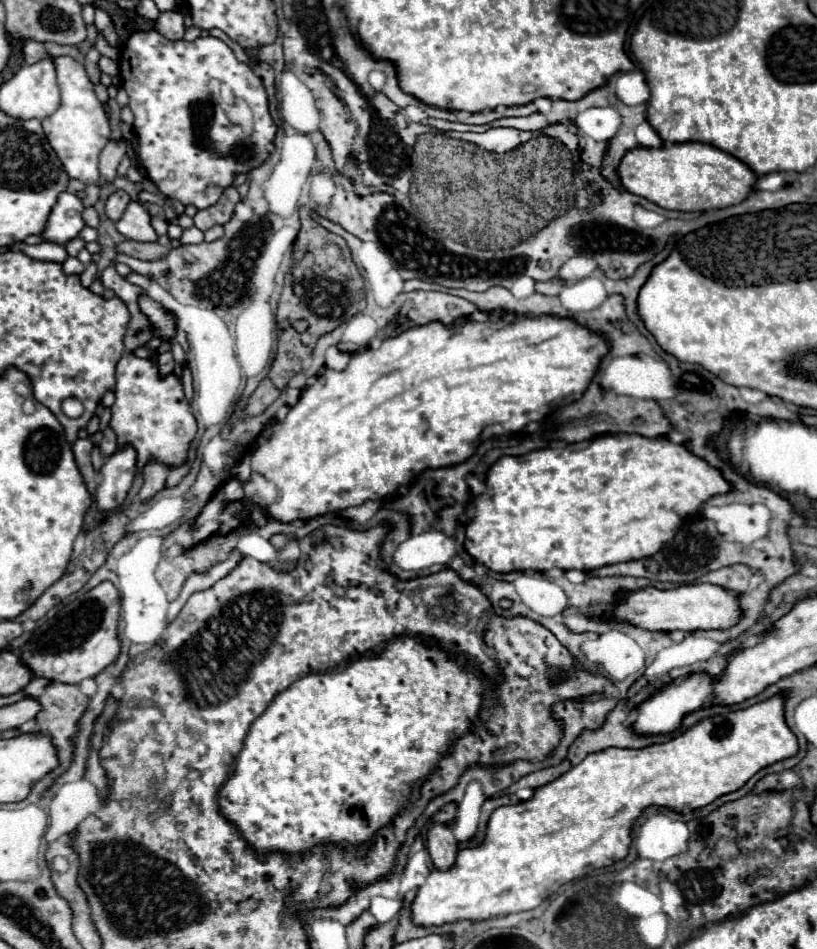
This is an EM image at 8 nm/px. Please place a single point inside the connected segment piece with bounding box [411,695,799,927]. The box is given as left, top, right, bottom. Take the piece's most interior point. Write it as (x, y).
(582, 821)

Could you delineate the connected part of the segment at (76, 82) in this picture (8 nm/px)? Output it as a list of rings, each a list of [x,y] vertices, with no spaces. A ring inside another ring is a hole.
[[[57,57],[57,81],[61,89],[61,107],[47,119],[43,119],[43,131],[47,141],[55,149],[69,177],[83,181],[85,185],[99,181],[99,153],[111,139],[109,119],[105,115],[103,103],[97,99],[93,91],[93,83],[89,81],[85,67],[77,63],[73,57]]]

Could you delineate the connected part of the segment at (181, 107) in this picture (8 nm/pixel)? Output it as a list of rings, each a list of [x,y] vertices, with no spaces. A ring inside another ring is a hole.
[[[139,31],[129,37],[119,67],[121,85],[129,95],[129,107],[135,115],[133,133],[139,143],[139,161],[163,195],[177,199],[183,205],[207,209],[227,187],[233,185],[233,179],[239,173],[257,169],[269,157],[267,145],[273,143],[277,127],[269,115],[263,83],[247,63],[237,61],[233,51],[221,39],[209,35],[197,37],[195,41],[169,41],[157,31]],[[239,101],[247,103],[249,113],[243,123],[231,123],[225,105]]]

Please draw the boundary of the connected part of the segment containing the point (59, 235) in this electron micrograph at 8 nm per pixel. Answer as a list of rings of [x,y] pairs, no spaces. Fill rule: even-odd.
[[[63,191],[51,211],[51,217],[47,219],[41,237],[57,245],[65,245],[67,241],[75,239],[79,231],[85,227],[81,219],[81,209],[83,209],[81,199],[69,191]]]

